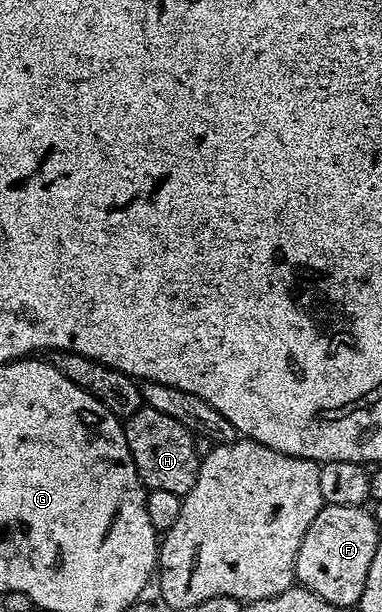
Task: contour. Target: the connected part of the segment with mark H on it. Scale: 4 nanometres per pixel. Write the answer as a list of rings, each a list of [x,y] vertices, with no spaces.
[[[143,405],[131,418],[125,419],[124,429],[136,472],[147,491],[159,490],[184,496],[196,484],[200,452],[194,446],[195,435],[184,429],[172,416],[156,412]]]

